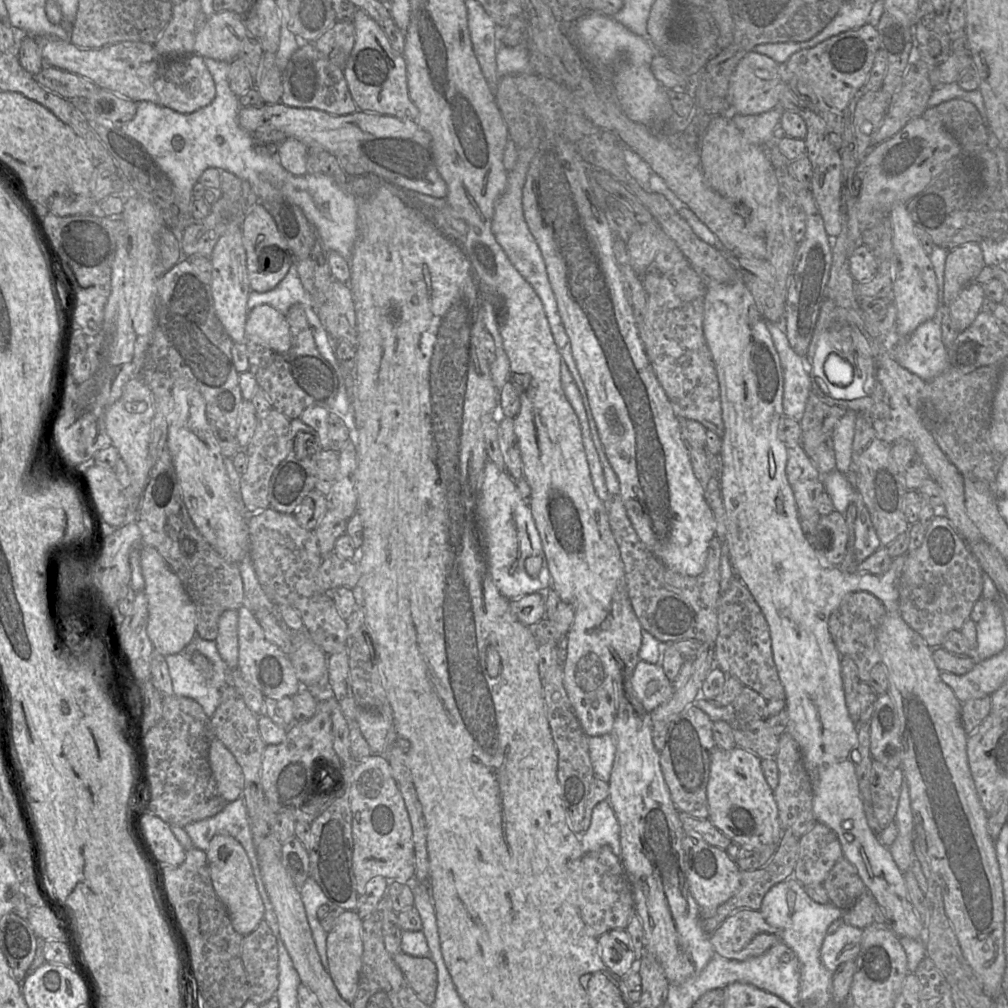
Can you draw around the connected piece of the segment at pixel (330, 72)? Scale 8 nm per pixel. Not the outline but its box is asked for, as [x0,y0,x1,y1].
[281,42,358,115]

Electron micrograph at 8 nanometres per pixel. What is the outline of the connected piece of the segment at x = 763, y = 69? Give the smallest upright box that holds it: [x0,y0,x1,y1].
[729,51,782,115]

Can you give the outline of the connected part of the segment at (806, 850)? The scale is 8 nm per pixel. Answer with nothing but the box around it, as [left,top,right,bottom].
[793,823,843,887]

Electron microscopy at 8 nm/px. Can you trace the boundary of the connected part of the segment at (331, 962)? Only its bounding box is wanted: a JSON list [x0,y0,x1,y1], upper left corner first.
[326,911,362,1004]

